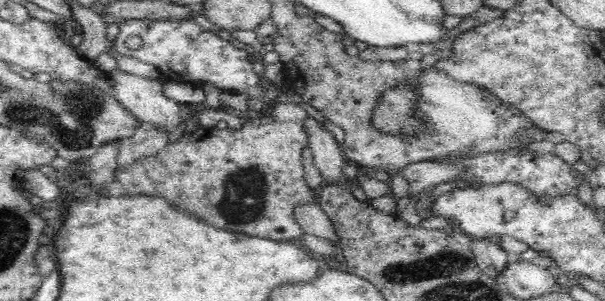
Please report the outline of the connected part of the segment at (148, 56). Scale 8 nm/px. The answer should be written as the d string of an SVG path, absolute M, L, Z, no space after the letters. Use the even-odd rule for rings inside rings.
M136 18L122 19L118 22L119 32L111 40L113 48L122 56L129 56L154 66L162 76L168 81L190 82L201 87L205 83L223 91L244 91L250 93L250 98L261 97L264 92L260 85L260 75L252 70L252 62L246 51L236 48L230 41L220 38L213 31L200 27L191 20L136 20ZM138 36L142 40L140 48L130 48L126 46L126 40Z

